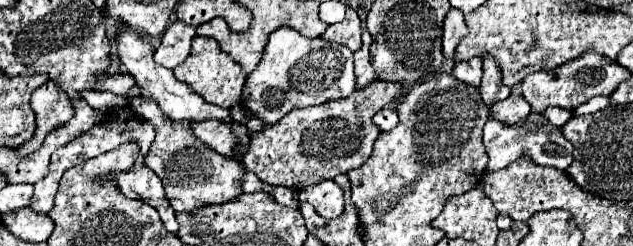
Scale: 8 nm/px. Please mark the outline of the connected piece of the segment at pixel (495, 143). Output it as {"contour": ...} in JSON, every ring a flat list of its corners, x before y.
{"contour":[[531,112,523,122,519,122,519,126,503,126,503,122,489,118,485,128,483,128,483,144,485,144,485,150,489,154,489,164,485,168,487,174,497,172,497,170,505,168,509,162,523,158,523,156,531,158,533,162,537,162,541,166,555,166,557,170,565,170,573,162,571,142,567,142,563,138,561,130,557,126,549,124,549,120,543,114]]}

